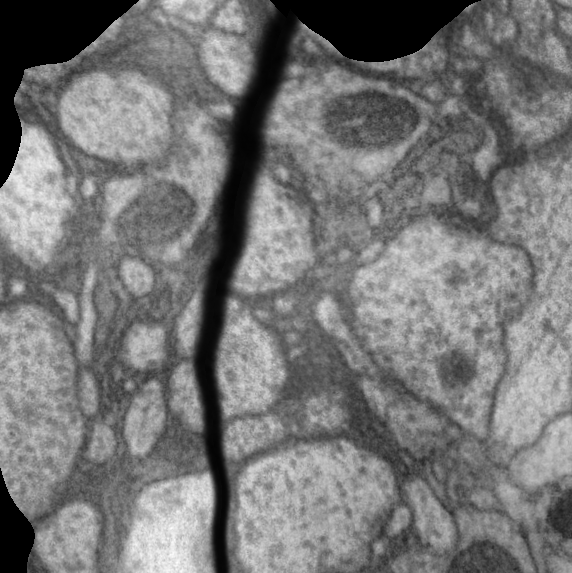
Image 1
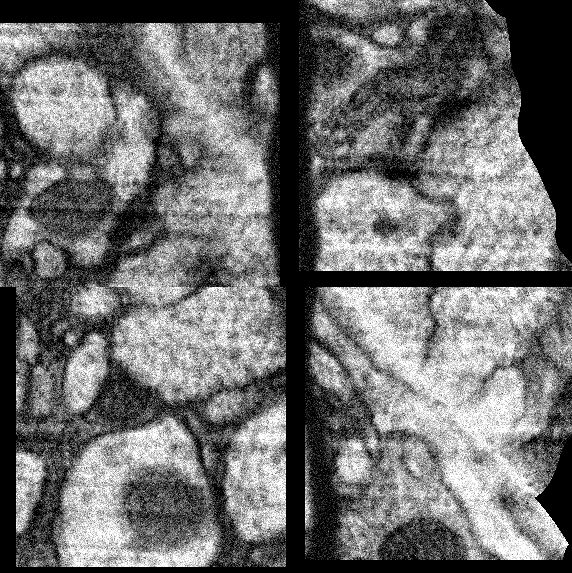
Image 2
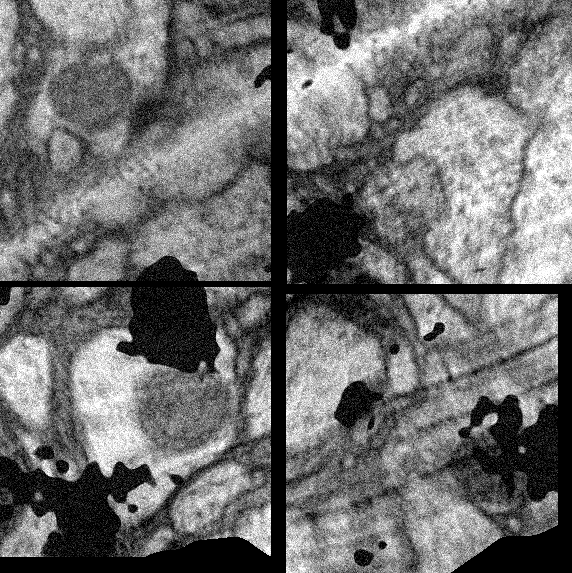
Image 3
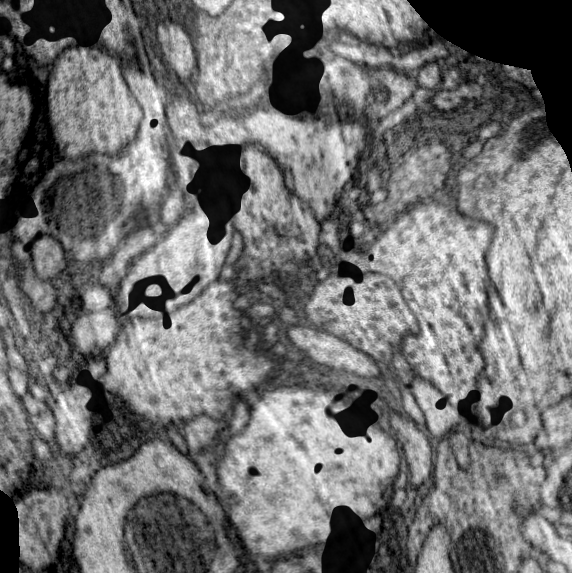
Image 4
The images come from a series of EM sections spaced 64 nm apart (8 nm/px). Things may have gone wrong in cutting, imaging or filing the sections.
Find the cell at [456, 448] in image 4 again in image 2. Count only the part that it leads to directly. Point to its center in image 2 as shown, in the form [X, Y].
[419, 459]

